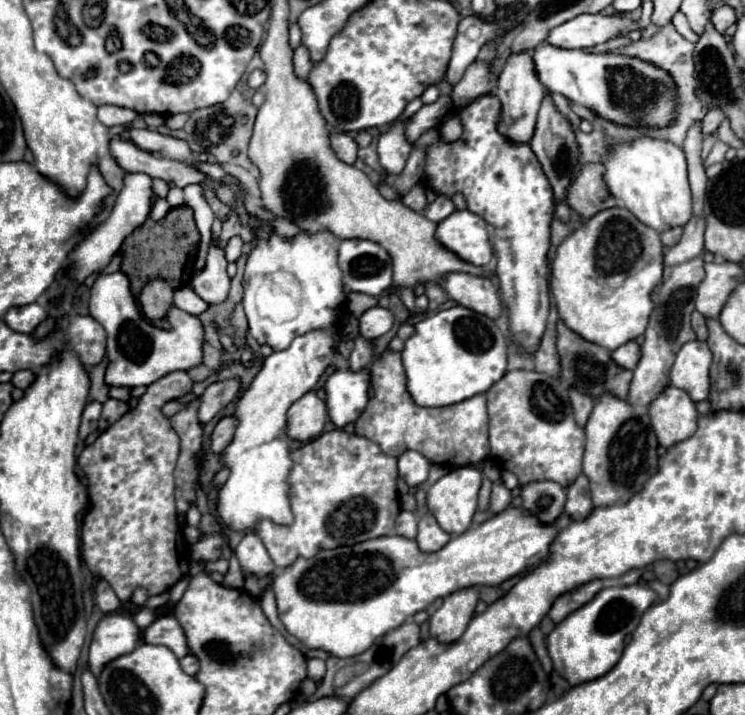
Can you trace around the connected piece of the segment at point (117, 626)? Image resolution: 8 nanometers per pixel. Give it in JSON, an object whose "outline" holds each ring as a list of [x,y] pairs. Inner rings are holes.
{"outline":[[[121,612],[103,616],[103,620],[95,628],[93,642],[89,648],[89,668],[99,678],[105,664],[109,664],[113,658],[133,652],[139,640],[141,630],[131,616]]]}

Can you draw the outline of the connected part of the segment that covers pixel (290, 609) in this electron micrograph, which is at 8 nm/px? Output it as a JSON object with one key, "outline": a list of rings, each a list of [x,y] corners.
{"outline":[[[507,508],[493,518],[469,528],[461,536],[451,538],[441,550],[425,554],[415,540],[401,538],[397,534],[385,538],[373,538],[353,546],[339,546],[333,550],[319,550],[313,558],[297,558],[291,566],[283,568],[271,582],[271,590],[277,600],[279,620],[285,620],[285,628],[303,646],[311,650],[325,650],[335,658],[353,658],[365,652],[375,638],[395,630],[405,618],[425,610],[437,598],[445,598],[467,586],[497,586],[503,580],[517,576],[533,562],[543,562],[549,554],[549,544],[557,536],[557,524],[541,524],[535,514],[523,508]]]}

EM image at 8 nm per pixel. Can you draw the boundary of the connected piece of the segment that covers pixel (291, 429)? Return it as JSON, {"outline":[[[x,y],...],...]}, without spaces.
{"outline":[[[311,390],[303,394],[287,412],[287,436],[297,442],[309,442],[323,432],[327,406]]]}

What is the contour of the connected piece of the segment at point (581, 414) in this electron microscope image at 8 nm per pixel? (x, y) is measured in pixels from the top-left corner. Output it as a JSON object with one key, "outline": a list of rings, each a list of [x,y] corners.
{"outline":[[[569,390],[569,396],[571,396],[575,420],[577,420],[577,424],[583,428],[585,422],[589,420],[589,414],[591,414],[595,402],[593,402],[591,396],[587,396],[587,394],[583,394],[583,392],[577,392],[577,390]]]}

